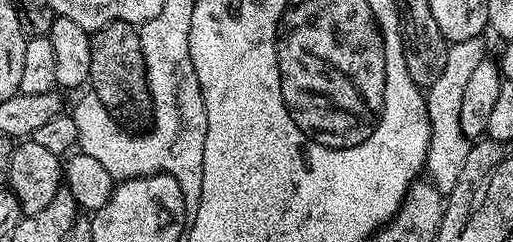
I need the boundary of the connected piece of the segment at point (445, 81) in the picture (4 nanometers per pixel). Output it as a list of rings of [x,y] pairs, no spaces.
[[[479,35],[473,40],[463,40],[450,43],[446,52],[444,71],[435,84],[426,89],[426,112],[430,122],[430,140],[427,149],[425,172],[428,179],[442,194],[451,194],[460,179],[461,171],[468,160],[471,151],[470,139],[466,137],[459,116],[461,116],[461,103],[463,91],[474,69],[487,58],[486,37]]]

